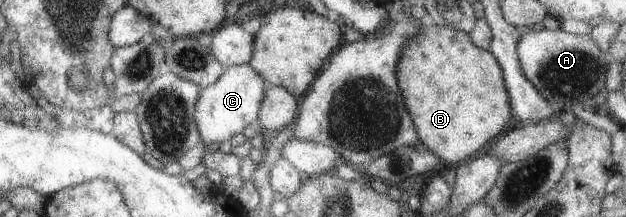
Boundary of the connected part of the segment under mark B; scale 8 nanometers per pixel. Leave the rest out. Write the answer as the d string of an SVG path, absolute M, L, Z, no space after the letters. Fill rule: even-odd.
M426 22L421 23L418 36L414 37L414 40L406 43L403 52L399 54L398 60L395 62L395 83L397 84L398 91L402 95L402 102L404 108L407 110L409 117L411 118L413 129L417 134L418 141L433 155L437 156L441 161L444 161L448 167L454 167L456 164L465 161L469 157L473 157L485 150L490 143L498 138L497 135L501 135L511 125L510 117L510 105L508 102L507 92L503 85L503 78L501 68L497 63L497 60L491 55L491 52L487 49L479 49L476 45L471 43L468 33L449 29L445 26L432 25Z

